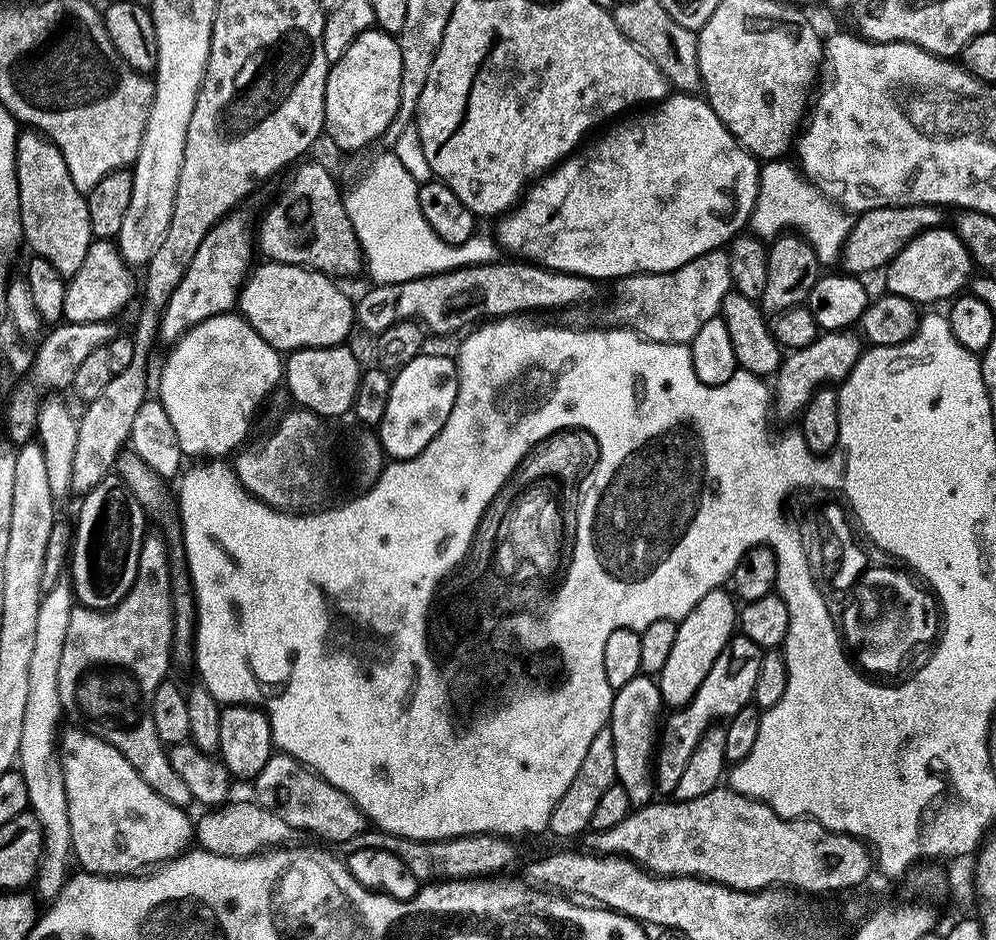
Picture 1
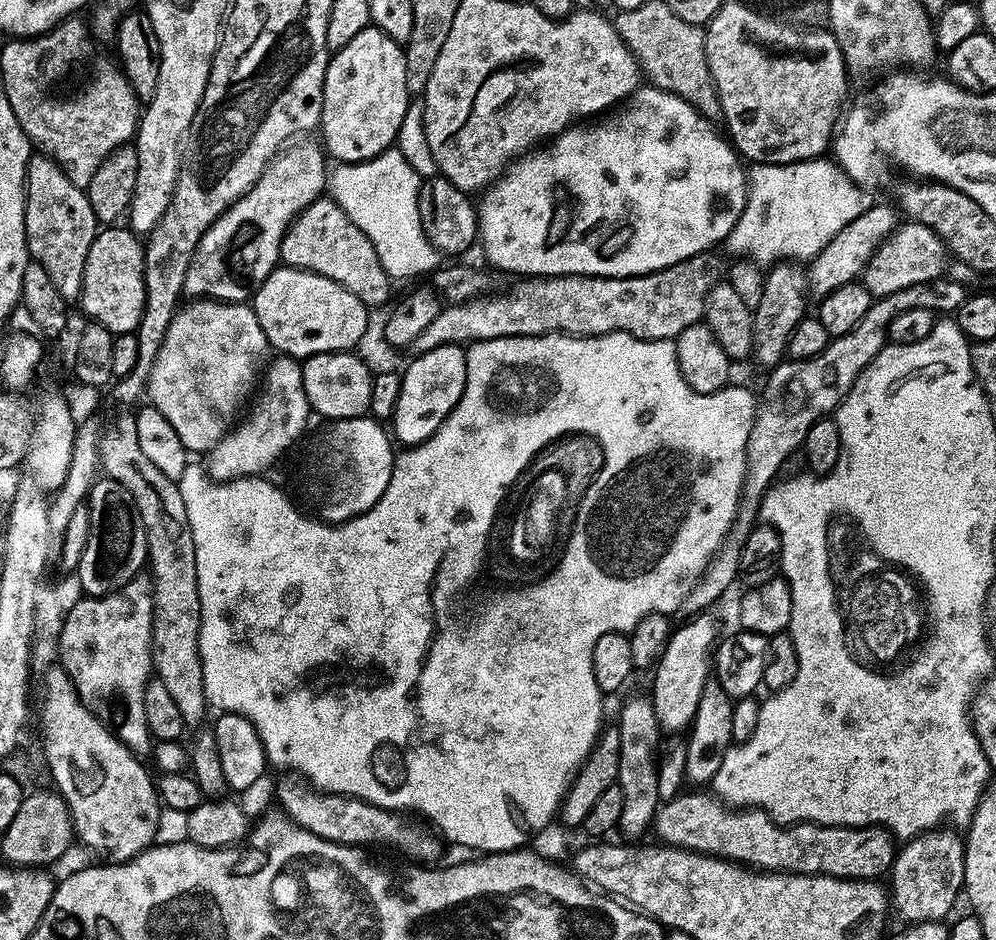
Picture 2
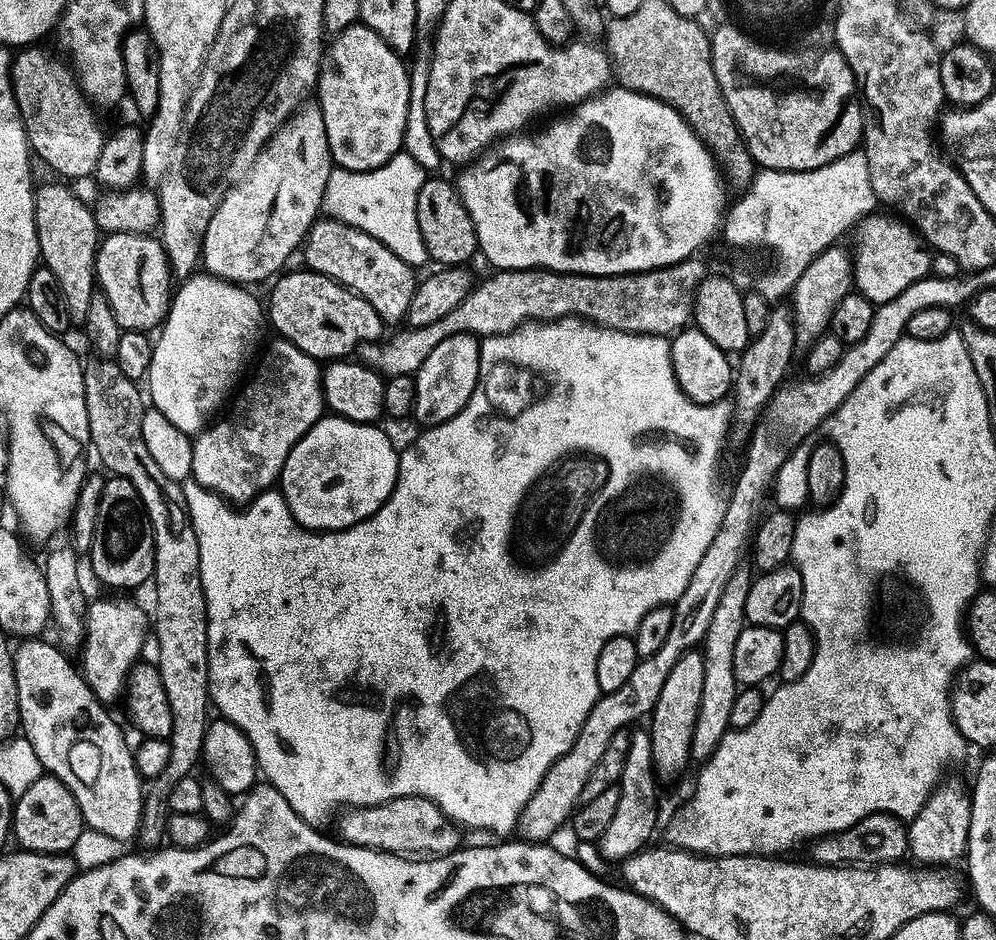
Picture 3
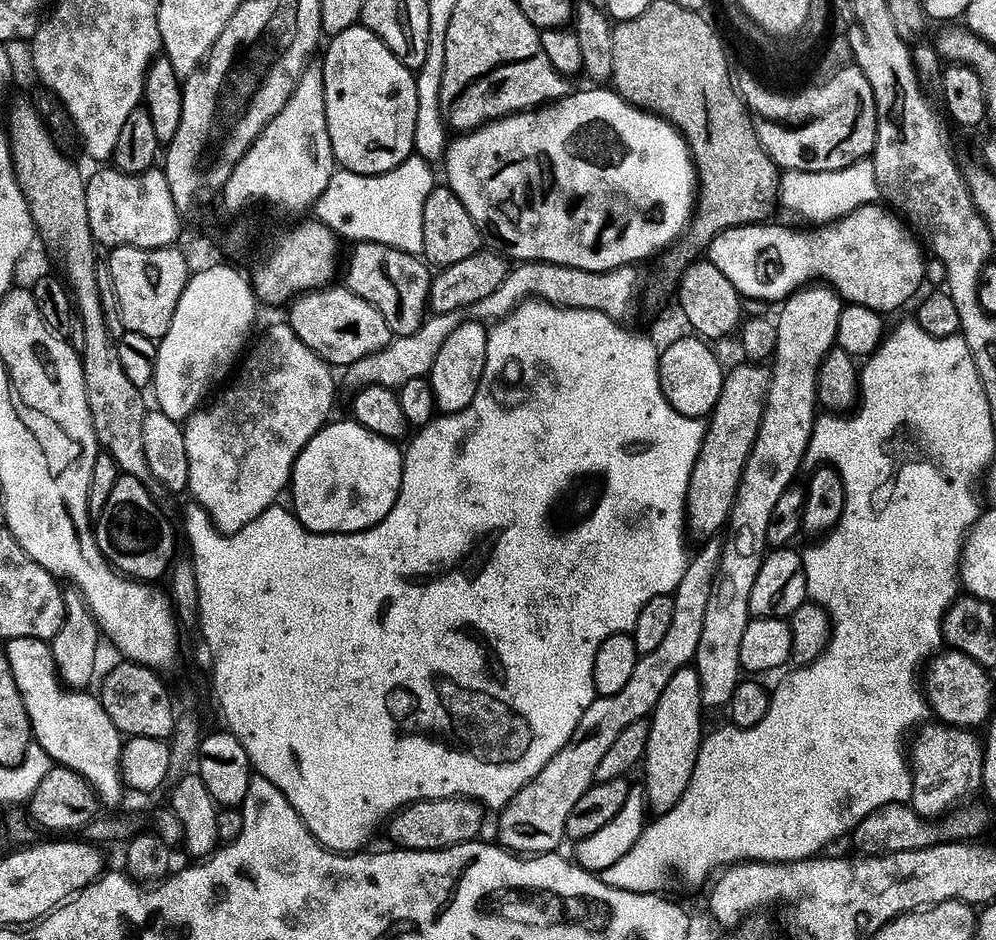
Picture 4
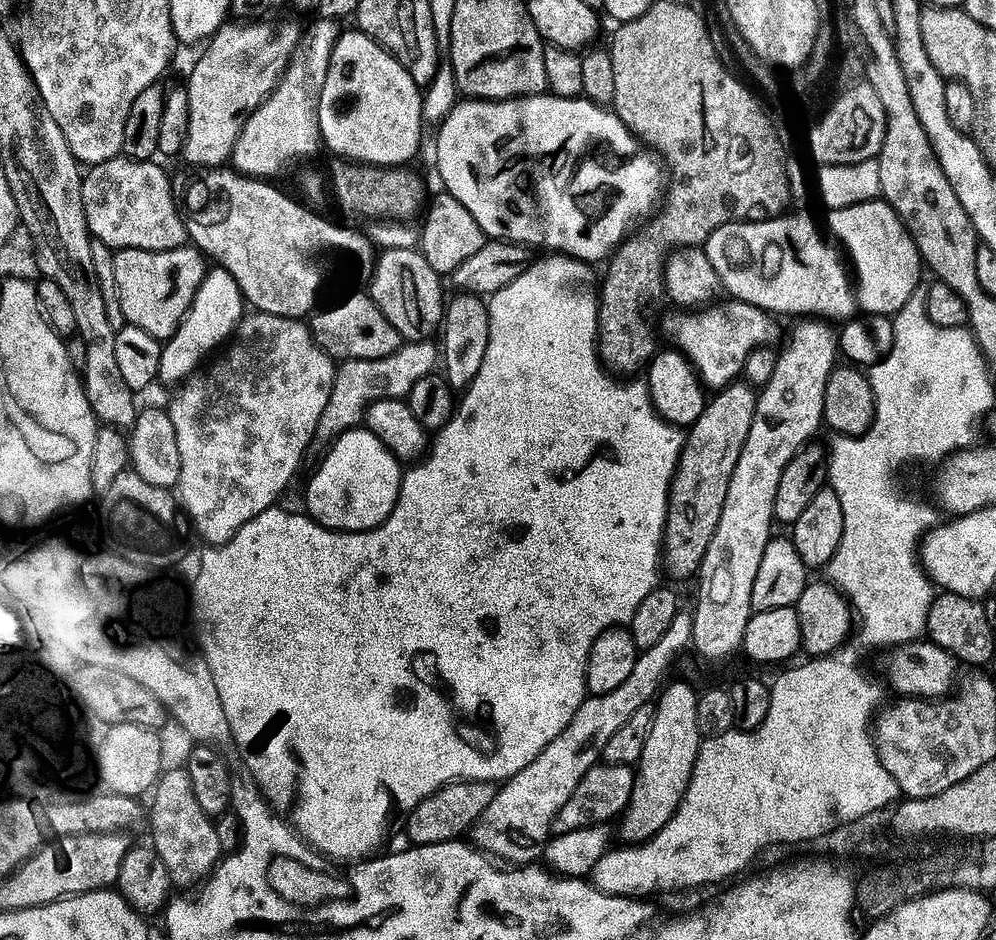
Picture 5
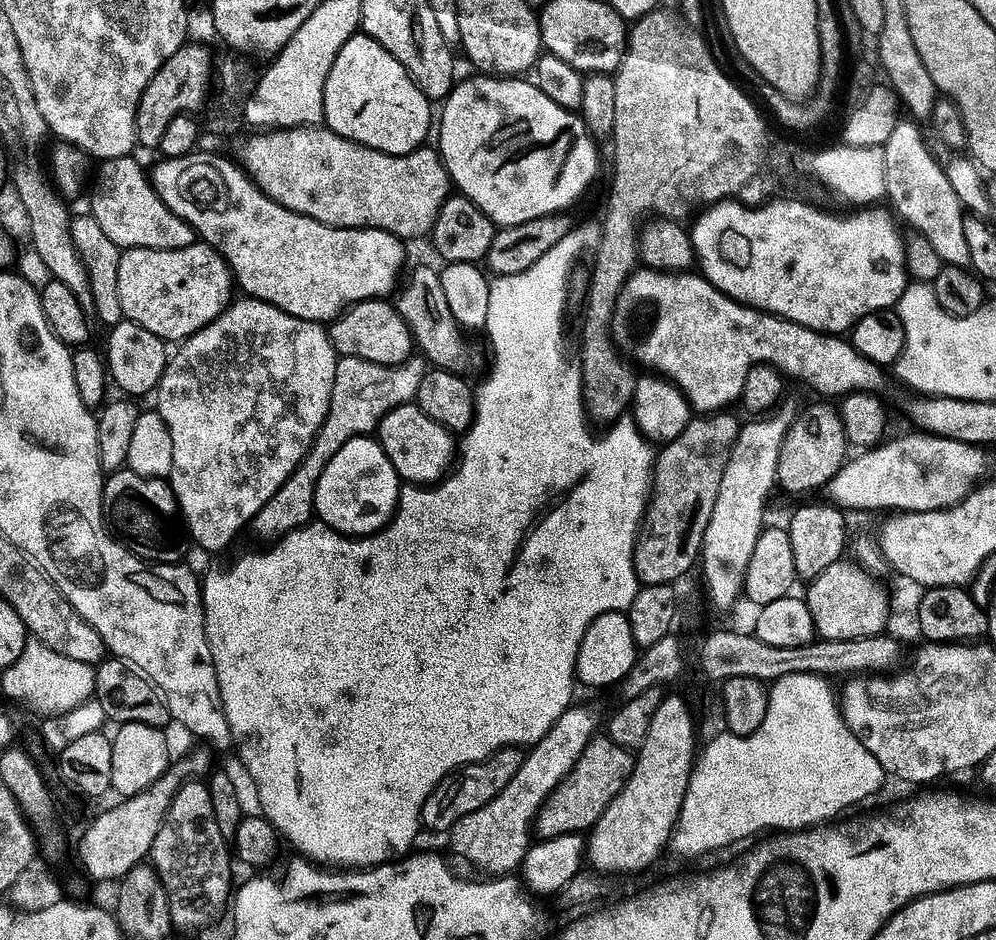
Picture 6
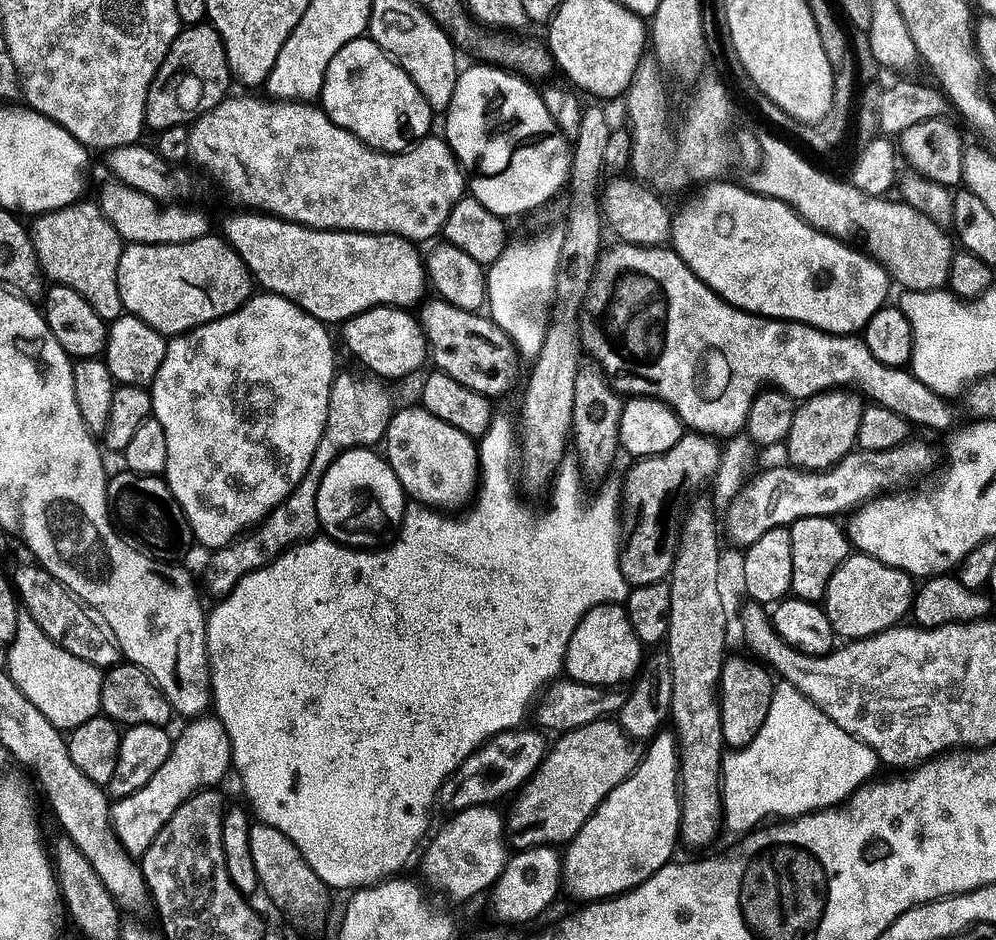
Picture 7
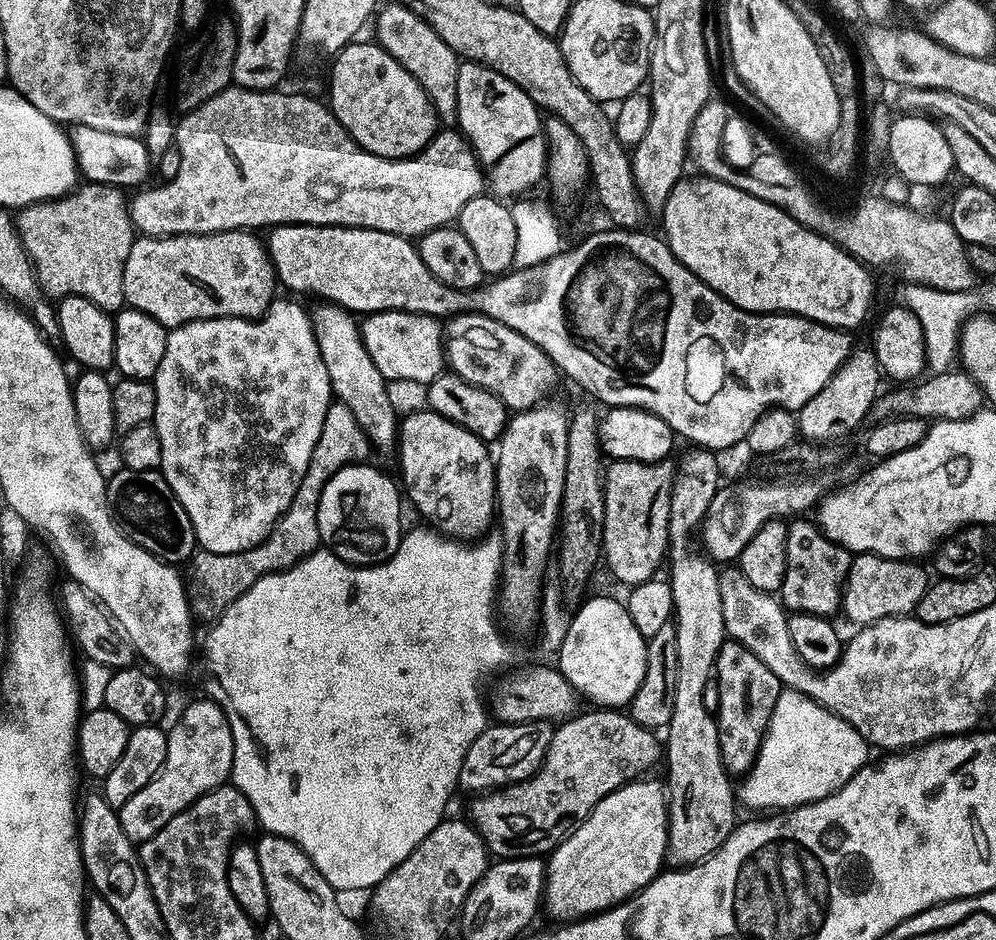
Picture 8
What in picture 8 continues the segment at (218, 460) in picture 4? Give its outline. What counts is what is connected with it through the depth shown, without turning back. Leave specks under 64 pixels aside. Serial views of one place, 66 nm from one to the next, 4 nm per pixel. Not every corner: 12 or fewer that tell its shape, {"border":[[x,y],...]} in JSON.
{"border":[[302,305],[168,333],[163,472],[197,545],[265,544],[334,403]]}

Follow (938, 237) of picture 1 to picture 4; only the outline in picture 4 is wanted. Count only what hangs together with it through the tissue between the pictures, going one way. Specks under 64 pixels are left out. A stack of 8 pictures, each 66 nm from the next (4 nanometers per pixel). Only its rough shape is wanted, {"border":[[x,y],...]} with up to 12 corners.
{"border":[[887,207],[731,228],[707,259],[745,301],[823,282],[896,312],[925,249]]}

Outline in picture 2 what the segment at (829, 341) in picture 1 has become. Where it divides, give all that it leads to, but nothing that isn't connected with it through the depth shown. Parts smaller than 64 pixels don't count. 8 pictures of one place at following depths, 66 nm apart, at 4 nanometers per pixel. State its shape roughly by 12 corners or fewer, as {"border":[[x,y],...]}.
{"border":[[951,278],[877,299],[826,350],[769,373],[733,535],[683,606],[739,579],[744,541],[786,462],[835,413],[907,310],[959,312]]}

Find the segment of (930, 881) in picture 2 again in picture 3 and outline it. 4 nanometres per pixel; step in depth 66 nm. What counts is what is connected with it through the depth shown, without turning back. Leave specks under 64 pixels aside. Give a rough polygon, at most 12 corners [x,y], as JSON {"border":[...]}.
{"border":[[943,783],[909,827],[909,855],[942,868],[967,855],[971,791]]}

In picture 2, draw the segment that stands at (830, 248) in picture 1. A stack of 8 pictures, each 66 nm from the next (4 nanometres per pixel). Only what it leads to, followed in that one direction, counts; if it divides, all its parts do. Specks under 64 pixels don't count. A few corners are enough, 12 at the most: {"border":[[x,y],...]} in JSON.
{"border":[[828,158],[755,165],[733,257],[811,261],[865,207]]}

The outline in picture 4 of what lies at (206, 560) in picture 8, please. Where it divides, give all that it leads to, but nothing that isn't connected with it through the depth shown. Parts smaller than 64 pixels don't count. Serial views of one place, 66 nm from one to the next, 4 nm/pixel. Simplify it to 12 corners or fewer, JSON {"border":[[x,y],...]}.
{"border":[[457,313],[348,366],[352,390],[399,390],[431,377]]}

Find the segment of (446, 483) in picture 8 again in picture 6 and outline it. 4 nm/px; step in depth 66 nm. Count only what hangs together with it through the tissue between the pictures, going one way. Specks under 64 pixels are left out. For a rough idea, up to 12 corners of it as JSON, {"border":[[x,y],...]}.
{"border":[[415,404],[378,439],[408,486],[435,486],[458,456],[453,433]]}

